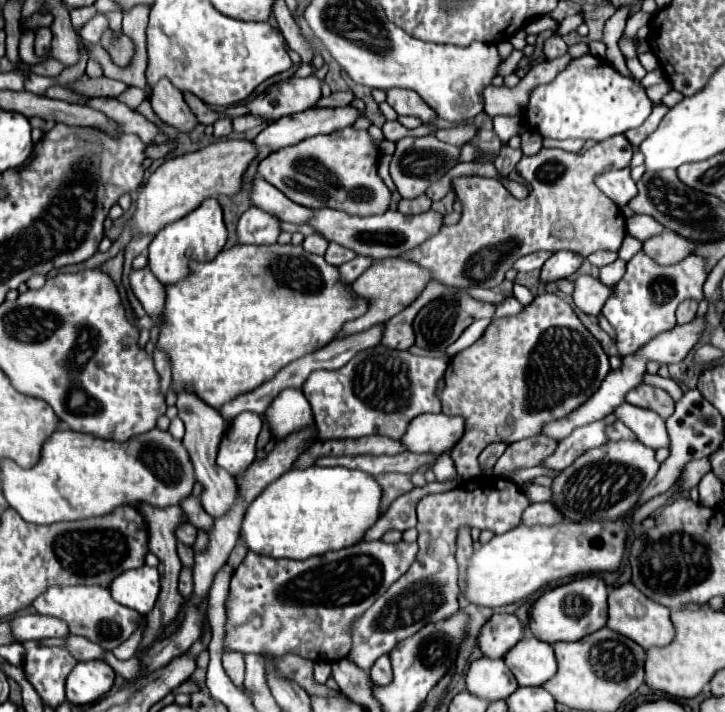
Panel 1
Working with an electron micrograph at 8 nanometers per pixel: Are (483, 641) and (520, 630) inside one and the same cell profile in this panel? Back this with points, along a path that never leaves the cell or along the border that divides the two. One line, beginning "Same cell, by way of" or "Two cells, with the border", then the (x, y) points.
Same cell, by way of (497, 644)

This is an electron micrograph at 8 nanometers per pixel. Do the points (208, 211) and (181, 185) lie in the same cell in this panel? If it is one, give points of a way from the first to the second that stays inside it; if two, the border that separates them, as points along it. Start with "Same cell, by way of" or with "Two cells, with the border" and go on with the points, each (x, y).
Two cells, with the border (153, 236), (166, 225), (178, 221), (178, 219), (188, 215), (190, 211), (197, 209), (206, 199), (210, 197), (218, 198)

